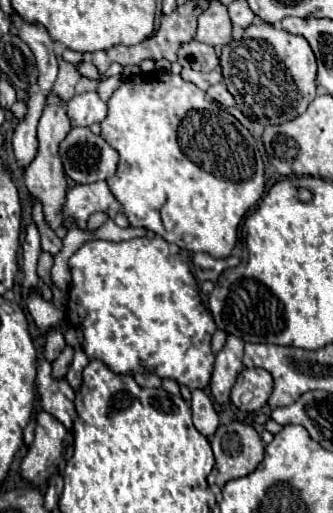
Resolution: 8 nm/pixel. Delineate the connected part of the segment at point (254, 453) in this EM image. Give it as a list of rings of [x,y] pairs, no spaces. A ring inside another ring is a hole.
[[[244,423],[220,425],[210,437],[216,457],[216,483],[224,485],[232,479],[252,473],[264,457],[264,443],[256,429]]]

